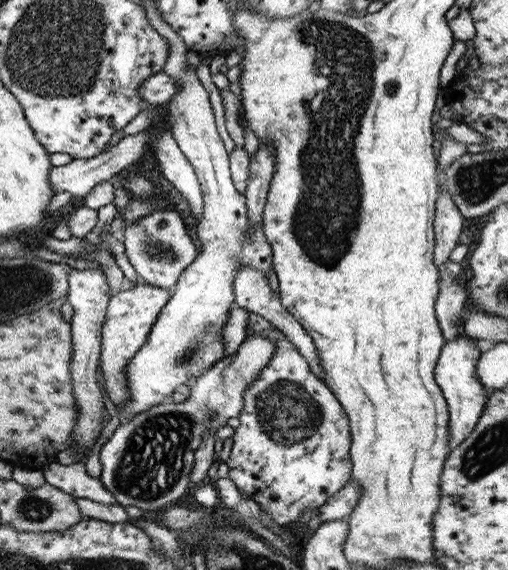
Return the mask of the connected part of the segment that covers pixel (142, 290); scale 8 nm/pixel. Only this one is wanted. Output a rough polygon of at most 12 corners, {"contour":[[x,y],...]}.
{"contour":[[138,281],[109,298],[99,366],[126,404],[126,364],[170,292]]}

